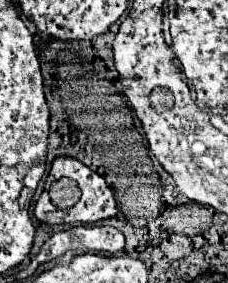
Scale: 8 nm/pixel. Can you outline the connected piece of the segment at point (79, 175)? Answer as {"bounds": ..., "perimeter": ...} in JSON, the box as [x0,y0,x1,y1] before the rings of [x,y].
{"bounds":[36,157,118,225],"perimeter":[[[58,157],[54,163],[52,163],[52,171],[50,171],[50,175],[48,175],[48,181],[56,181],[56,179],[62,179],[62,177],[70,177],[70,179],[74,179],[76,183],[78,183],[78,187],[82,189],[82,199],[80,199],[80,203],[76,203],[72,209],[46,209],[48,205],[46,205],[46,197],[48,197],[48,193],[44,191],[44,195],[40,197],[40,201],[38,201],[38,205],[36,205],[36,217],[40,219],[40,221],[44,221],[44,223],[50,223],[50,225],[54,225],[54,223],[96,223],[96,221],[100,221],[100,219],[110,219],[110,217],[116,217],[118,215],[118,207],[116,207],[116,199],[114,199],[114,193],[112,193],[112,189],[108,187],[108,183],[104,181],[104,177],[100,177],[98,173],[94,173],[94,171],[90,171],[86,165],[82,165],[80,161],[76,161],[76,159],[72,159],[72,157]]]}

